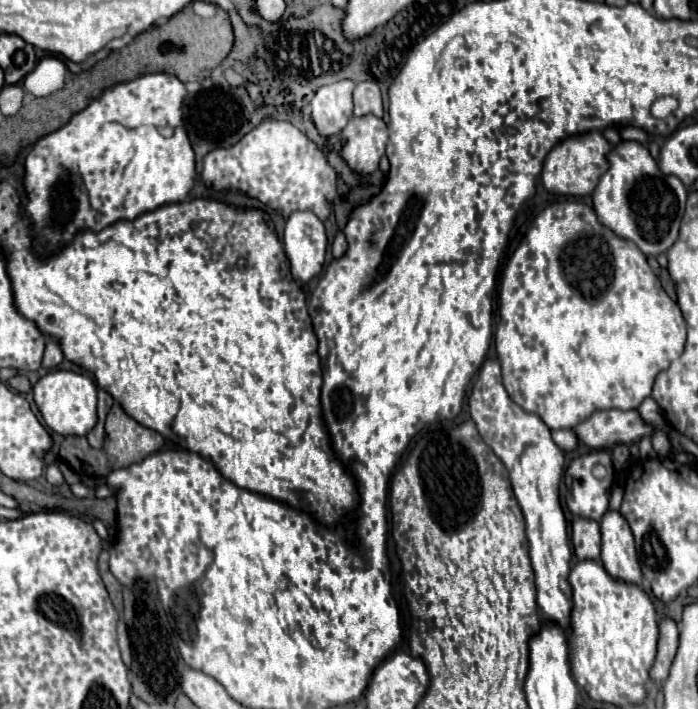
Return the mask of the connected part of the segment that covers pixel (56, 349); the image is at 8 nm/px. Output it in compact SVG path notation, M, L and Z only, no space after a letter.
M46 340L46 350L44 350L44 360L42 360L42 368L56 368L62 362L64 354L60 350L60 346L56 344L56 340Z

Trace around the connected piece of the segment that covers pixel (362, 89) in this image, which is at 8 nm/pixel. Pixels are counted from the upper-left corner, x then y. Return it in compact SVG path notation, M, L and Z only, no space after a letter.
M360 82L354 88L354 116L382 116L382 94L376 82Z

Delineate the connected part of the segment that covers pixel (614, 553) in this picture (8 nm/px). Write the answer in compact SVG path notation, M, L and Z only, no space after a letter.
M608 510L600 522L602 532L602 564L606 572L626 584L640 586L642 572L636 558L634 536L628 522L620 516L620 512Z

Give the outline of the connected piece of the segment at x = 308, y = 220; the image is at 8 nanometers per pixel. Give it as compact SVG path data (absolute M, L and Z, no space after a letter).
M306 210L290 214L284 230L284 252L294 280L308 282L322 272L326 244L324 224L314 212Z

